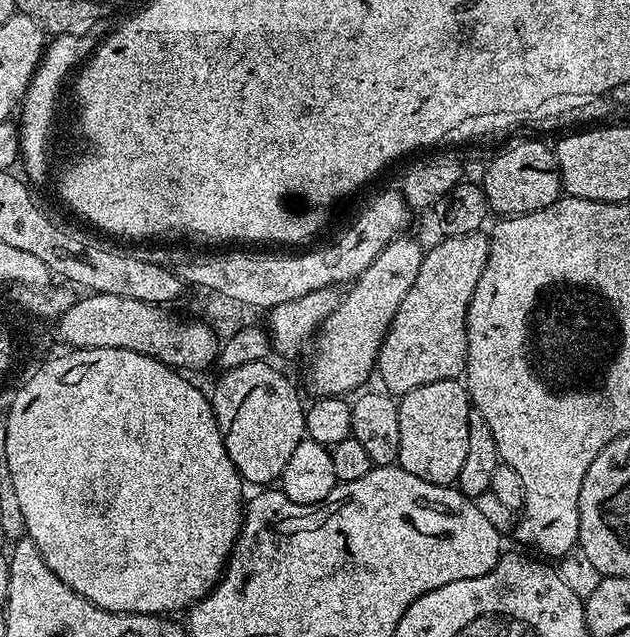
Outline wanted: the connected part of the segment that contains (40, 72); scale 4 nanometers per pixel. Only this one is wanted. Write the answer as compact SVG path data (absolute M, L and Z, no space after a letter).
M94 31L55 33L46 42L46 49L32 75L32 83L28 83L28 89L16 114L20 169L23 169L21 172L27 182L35 181L36 184L42 185L50 177L50 161L46 156L50 153L50 136L54 133L54 112L58 109L58 96L61 95L65 85L67 88L75 70L98 46L100 37L96 34Z

